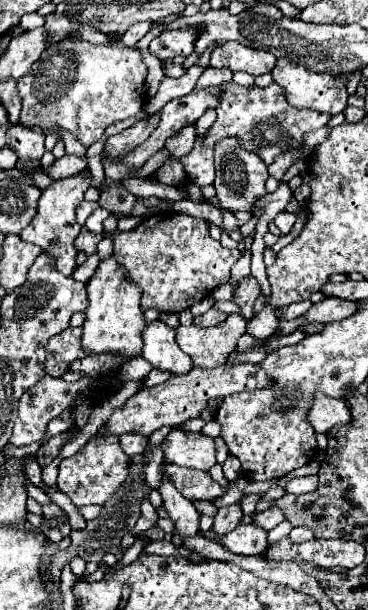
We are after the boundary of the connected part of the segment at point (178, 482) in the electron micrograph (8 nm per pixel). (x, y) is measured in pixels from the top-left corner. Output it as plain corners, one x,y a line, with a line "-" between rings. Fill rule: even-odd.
163,463
161,471
175,485
175,489
187,499
217,499
225,493
225,489
209,477
207,471
189,471
173,463

